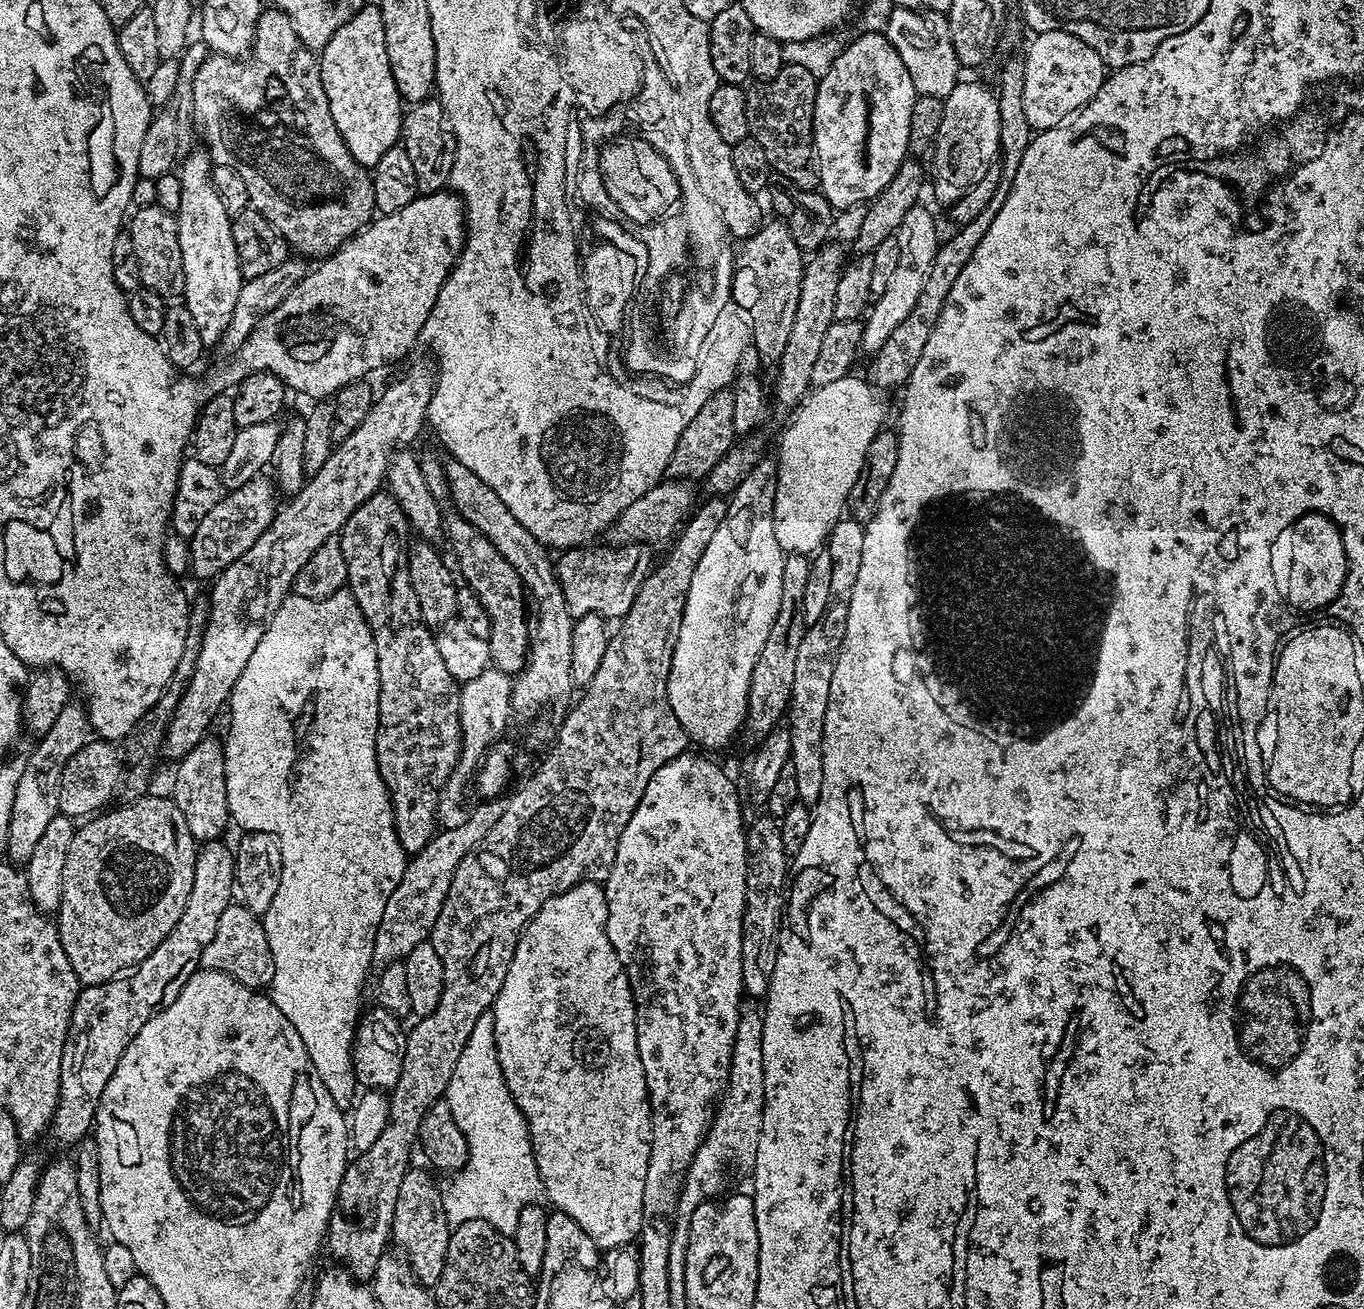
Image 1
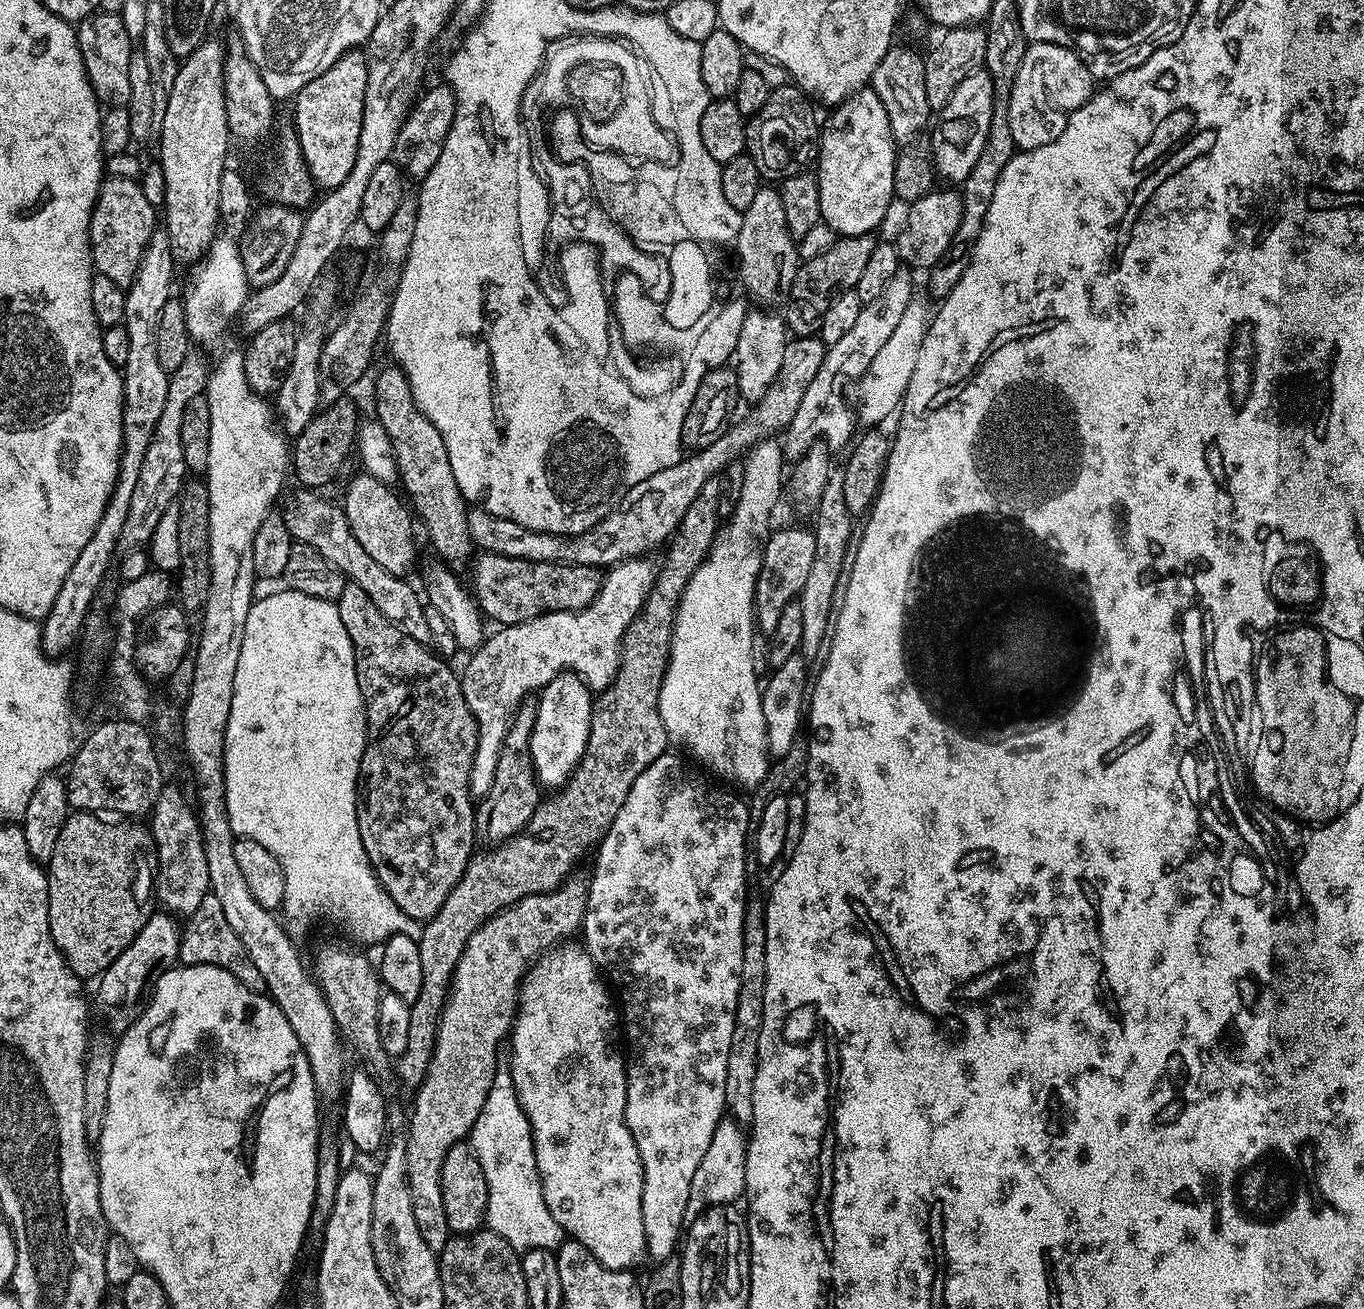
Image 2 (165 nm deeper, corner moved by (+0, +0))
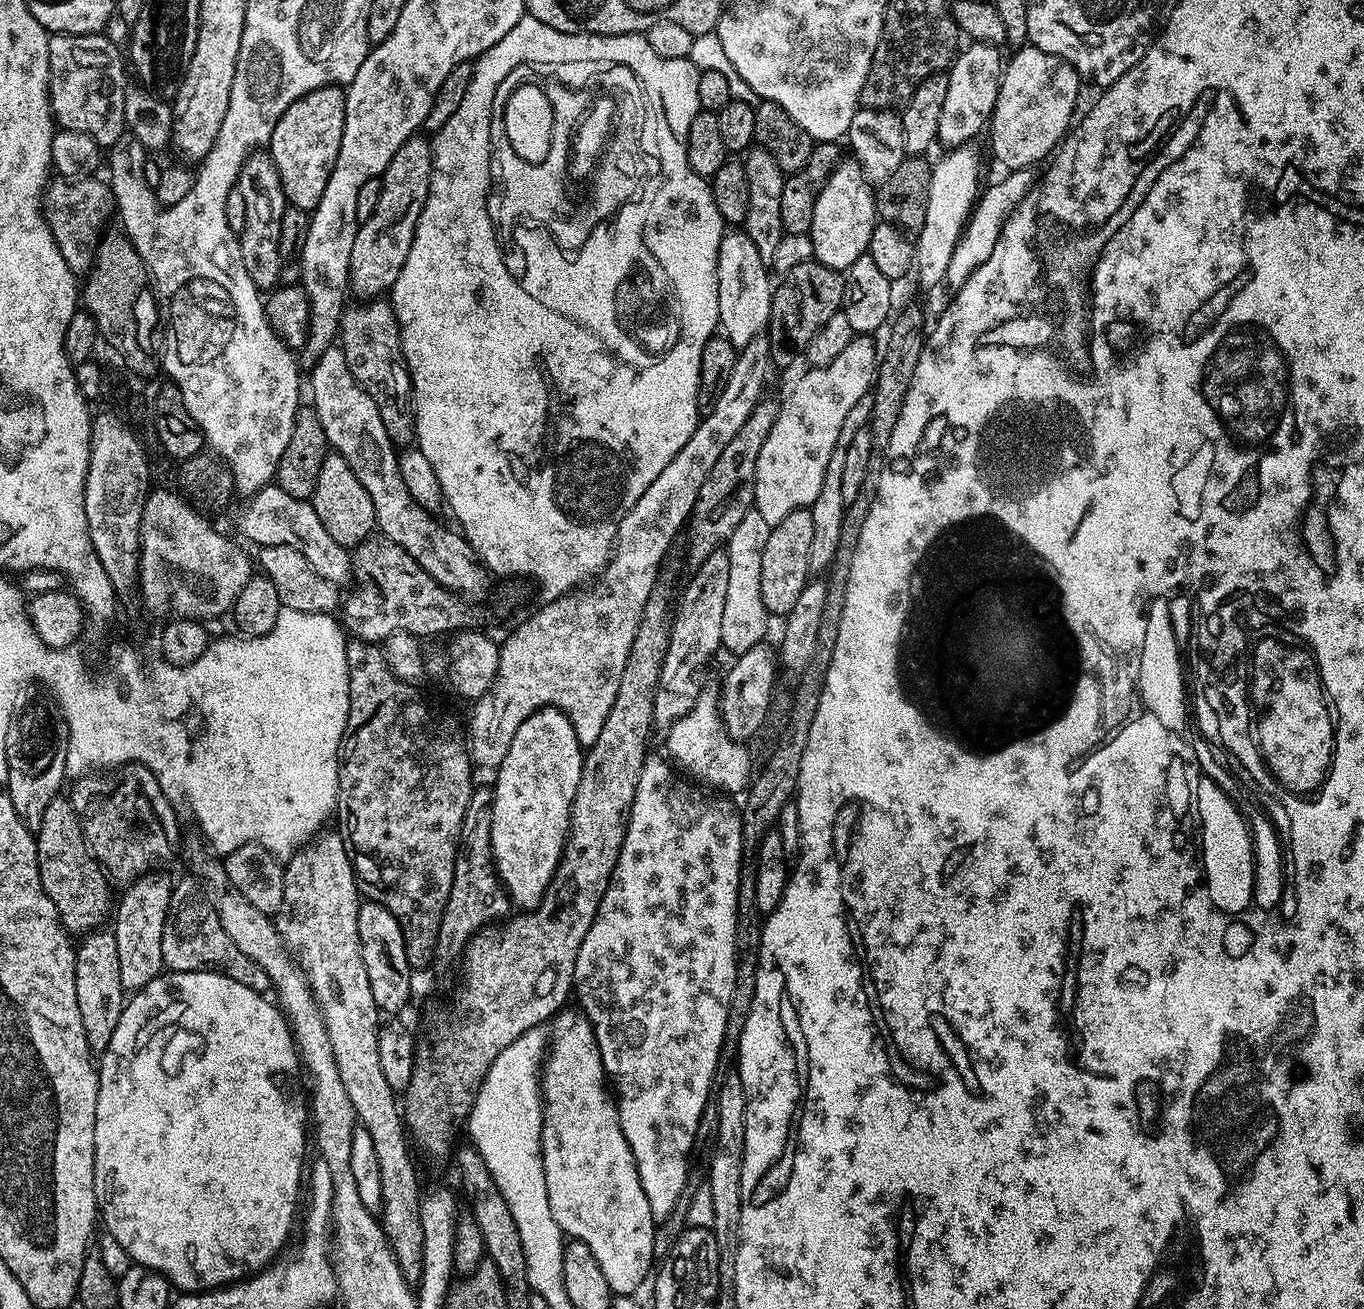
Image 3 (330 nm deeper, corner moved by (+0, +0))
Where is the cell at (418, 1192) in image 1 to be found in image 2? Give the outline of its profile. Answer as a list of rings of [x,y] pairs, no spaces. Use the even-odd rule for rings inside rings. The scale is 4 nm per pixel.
[[[573,874],[559,888],[554,889],[553,892],[539,892],[533,896],[522,898],[518,903],[512,904],[509,908],[504,908],[498,914],[491,916],[489,920],[485,920],[484,923],[478,926],[478,930],[474,930],[474,934],[470,934],[462,954],[458,958],[456,968],[452,972],[452,982],[444,1001],[444,1008],[440,1012],[440,1019],[436,1021],[436,1041],[432,1044],[432,1057],[428,1063],[424,1081],[415,1089],[416,1101],[412,1104],[412,1121],[408,1124],[408,1132],[406,1131],[406,1139],[404,1141],[406,1146],[406,1175],[408,1176],[410,1202],[414,1206],[414,1222],[418,1222],[418,1234],[422,1234],[422,1242],[426,1242],[426,1246],[430,1246],[430,1250],[434,1253],[439,1254],[444,1249],[450,1235],[446,1222],[445,1207],[442,1202],[442,1186],[439,1184],[439,1179],[442,1176],[442,1162],[445,1161],[446,1152],[450,1150],[452,1144],[461,1143],[471,1133],[474,1122],[486,1102],[486,1094],[490,1094],[490,1086],[494,1082],[494,1074],[496,1073],[496,1057],[501,1051],[500,1043],[503,1040],[505,1043],[506,1037],[512,1031],[512,1022],[516,1018],[516,1010],[520,999],[520,981],[523,980],[525,972],[528,971],[530,962],[539,960],[549,948],[557,947],[561,942],[575,937],[572,936],[575,932],[577,935],[581,931],[584,923],[584,912],[587,908],[588,880],[585,877],[580,877],[579,874]]]

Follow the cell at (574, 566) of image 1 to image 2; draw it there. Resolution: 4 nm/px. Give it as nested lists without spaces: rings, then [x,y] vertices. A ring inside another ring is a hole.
[[[492,552],[477,555],[475,560],[471,565],[472,584],[470,583],[474,599],[485,617],[493,616],[502,626],[521,624],[522,621],[533,620],[547,612],[580,611],[600,592],[602,578],[593,566],[532,562]]]

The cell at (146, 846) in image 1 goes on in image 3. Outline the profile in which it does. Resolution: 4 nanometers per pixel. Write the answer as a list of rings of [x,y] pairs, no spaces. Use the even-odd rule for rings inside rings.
[[[63,795],[54,797],[50,806],[46,806],[46,814],[42,814],[42,822],[35,829],[34,835],[40,881],[44,893],[51,898],[58,910],[64,931],[69,934],[87,934],[99,929],[103,925],[100,923],[107,916],[109,919],[110,905],[113,903],[112,896],[108,893],[110,880],[94,856],[88,853],[90,845],[80,818],[72,808],[71,799]]]

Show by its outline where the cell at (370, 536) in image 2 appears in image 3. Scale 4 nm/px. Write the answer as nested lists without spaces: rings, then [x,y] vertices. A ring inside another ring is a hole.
[[[329,451],[322,462],[322,470],[318,470],[318,484],[314,486],[310,502],[318,518],[322,518],[322,526],[326,526],[330,538],[334,538],[334,542],[338,542],[343,548],[355,549],[356,545],[373,535],[376,528],[374,502],[370,502],[370,494],[366,494],[362,482],[354,478],[346,458],[342,458],[337,452]]]

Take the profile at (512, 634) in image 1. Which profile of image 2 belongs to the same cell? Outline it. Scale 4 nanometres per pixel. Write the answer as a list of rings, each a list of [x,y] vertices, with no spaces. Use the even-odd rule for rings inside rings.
[[[398,366],[391,367],[382,369],[376,376],[374,416],[390,438],[399,487],[404,487],[403,495],[411,511],[418,517],[419,523],[420,520],[424,523],[437,554],[441,556],[437,557],[450,566],[467,565],[473,555],[474,545],[467,528],[466,501],[458,490],[458,482],[454,482],[454,472],[450,470],[450,462],[446,458],[446,444],[442,442],[442,434],[438,434],[436,427],[428,421],[426,414],[418,410],[404,371]]]

